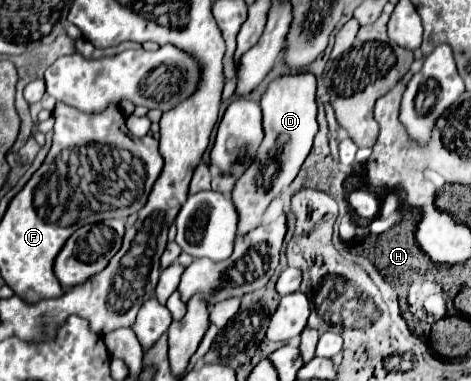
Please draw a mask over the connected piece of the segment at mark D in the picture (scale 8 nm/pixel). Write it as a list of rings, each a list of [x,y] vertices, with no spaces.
[[[302,72],[272,80],[260,100],[260,106],[264,114],[264,140],[258,148],[256,160],[244,170],[232,190],[232,202],[240,214],[238,234],[246,234],[260,224],[272,198],[284,188],[284,184],[290,184],[296,178],[302,162],[312,148],[314,136],[318,134],[316,76],[312,72]]]

